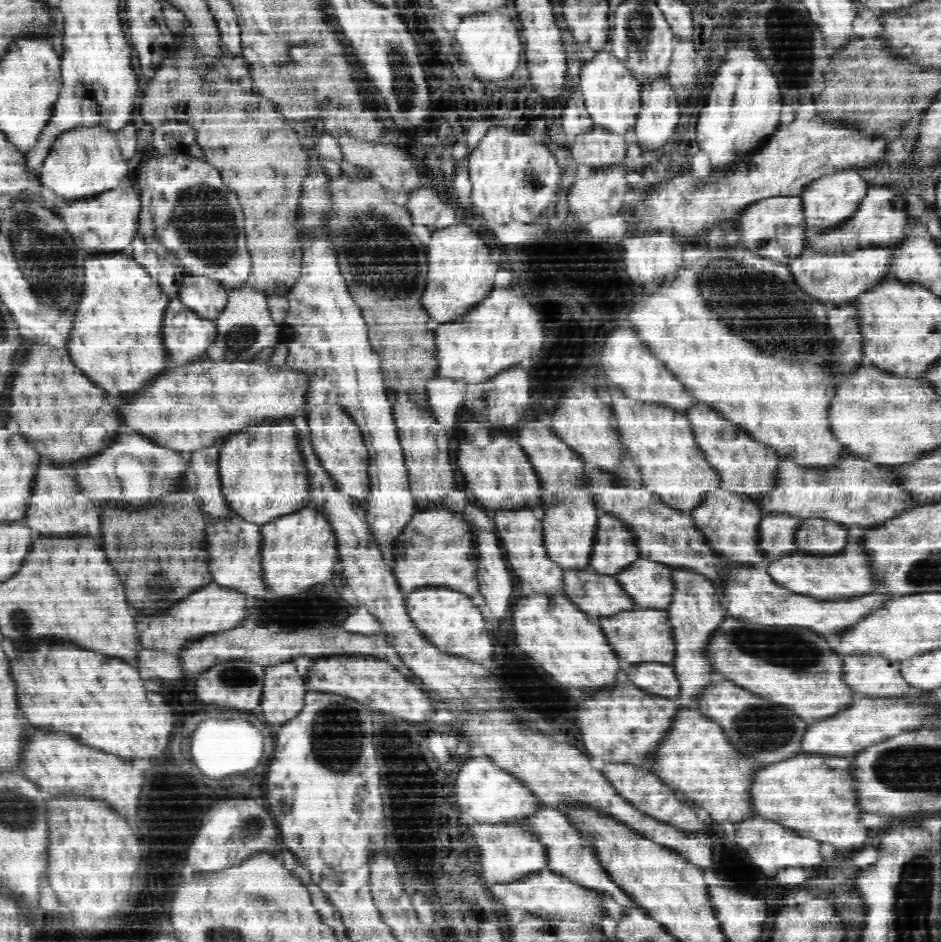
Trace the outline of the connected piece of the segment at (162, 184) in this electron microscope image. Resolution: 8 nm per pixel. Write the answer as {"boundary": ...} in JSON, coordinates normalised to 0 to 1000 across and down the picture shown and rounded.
{"boundary":[[[196,163],[162,168],[149,183],[147,191],[151,200],[153,221],[157,219],[154,226],[158,224],[165,229],[169,254],[179,263],[184,263],[188,268],[190,278],[199,282],[202,292],[215,291],[228,294],[230,297],[236,297],[242,307],[253,306],[265,299],[267,278],[259,259],[261,252],[257,222],[251,212],[251,207],[238,199],[234,185],[221,172],[215,172],[204,166],[196,166]]]}

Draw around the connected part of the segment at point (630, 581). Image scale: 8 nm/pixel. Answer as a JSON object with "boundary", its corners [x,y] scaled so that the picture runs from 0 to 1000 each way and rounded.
{"boundary":[[[681,591],[679,594],[676,594],[676,598],[658,607],[656,611],[663,625],[667,626],[667,630],[676,635],[678,643],[710,646],[714,637],[717,636],[718,624],[721,624],[721,620],[717,620],[716,609],[716,602]]]}

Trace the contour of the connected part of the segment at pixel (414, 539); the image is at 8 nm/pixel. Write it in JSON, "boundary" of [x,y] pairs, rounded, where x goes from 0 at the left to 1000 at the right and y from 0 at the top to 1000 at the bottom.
{"boundary":[[[470,537],[443,544],[433,565],[423,575],[422,590],[425,599],[419,599],[419,602],[425,625],[429,630],[435,630],[443,625],[444,620],[476,621],[477,624],[489,624],[491,628],[497,631],[508,631],[510,628],[509,561],[506,556],[504,558],[499,556],[502,552],[497,552],[491,544],[482,539]]]}

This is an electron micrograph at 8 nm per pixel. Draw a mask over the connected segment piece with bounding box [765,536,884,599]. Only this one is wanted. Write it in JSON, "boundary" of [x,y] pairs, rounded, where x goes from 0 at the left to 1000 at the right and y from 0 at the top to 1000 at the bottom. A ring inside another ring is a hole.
{"boundary":[[[905,571],[901,573],[901,582],[897,581],[897,585],[891,590],[861,590],[861,588],[842,588],[842,590],[835,590],[831,594],[825,597],[818,597],[818,603],[813,604],[818,607],[818,611],[835,622],[837,626],[842,626],[844,630],[852,632],[863,633],[869,636],[895,636],[903,634],[912,634],[918,630],[927,630],[935,624],[938,618],[938,608],[934,607],[934,602],[931,600],[931,596],[927,593],[927,586],[921,582],[921,575],[916,575],[912,571]]]}

